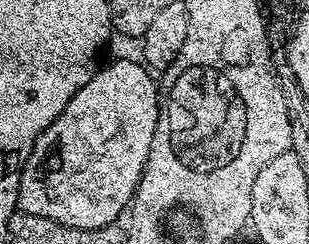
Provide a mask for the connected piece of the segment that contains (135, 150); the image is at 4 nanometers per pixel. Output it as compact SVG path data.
M112 59L112 64L107 64L96 71L95 76L69 98L65 110L57 114L57 118L35 140L35 147L31 149L26 164L23 165L23 173L19 179L19 207L18 211L37 214L41 218L49 218L53 222L61 222L65 226L77 226L78 228L100 228L106 224L114 224L120 219L119 215L128 211L129 205L135 195L135 187L139 185L143 177L143 170L147 167L149 150L153 142L153 134L159 117L159 89L150 71L139 60Z

